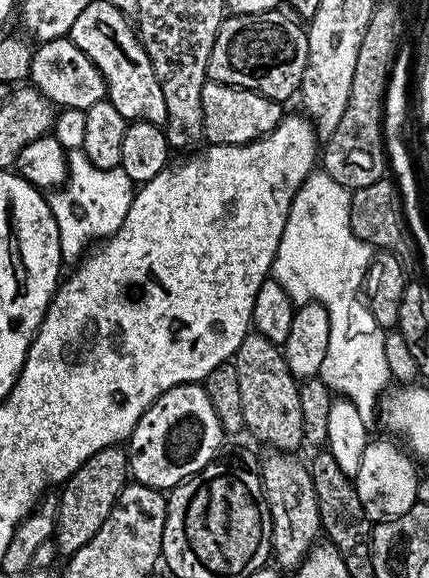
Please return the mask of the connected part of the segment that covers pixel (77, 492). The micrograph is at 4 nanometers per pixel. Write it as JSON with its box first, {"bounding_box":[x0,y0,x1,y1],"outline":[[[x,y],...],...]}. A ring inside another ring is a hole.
{"bounding_box":[55,446,129,558],"outline":[[[111,446],[91,455],[64,482],[58,494],[58,511],[55,520],[55,550],[58,556],[69,558],[93,539],[101,524],[108,518],[129,479],[129,455],[122,446]]]}

